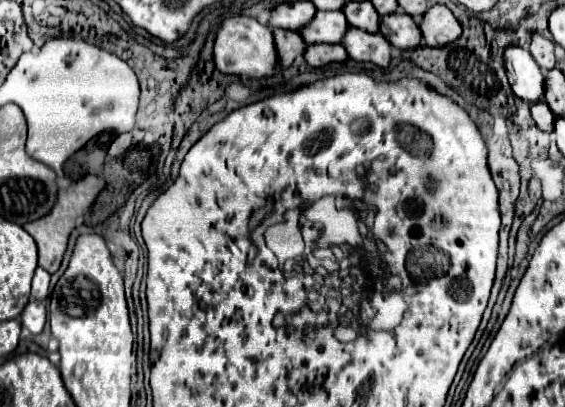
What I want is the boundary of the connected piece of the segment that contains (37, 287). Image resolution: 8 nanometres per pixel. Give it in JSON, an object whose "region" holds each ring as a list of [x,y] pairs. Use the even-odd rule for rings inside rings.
{"region":[[[38,267],[32,281],[32,297],[38,301],[44,301],[48,297],[48,283],[50,283],[50,273]]]}

